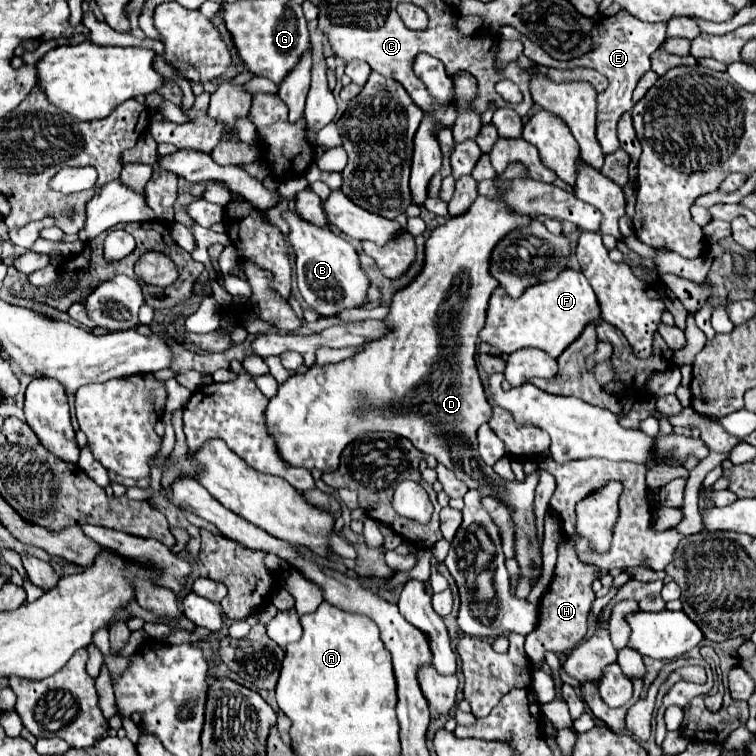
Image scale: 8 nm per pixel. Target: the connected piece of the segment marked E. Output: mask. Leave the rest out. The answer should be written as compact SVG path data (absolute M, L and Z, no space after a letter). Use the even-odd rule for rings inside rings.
M622 10L612 18L602 18L602 22L594 28L592 38L596 42L594 50L588 52L582 58L576 58L572 62L558 62L554 58L550 58L540 46L532 44L526 36L518 34L512 26L502 26L500 28L500 38L520 38L524 42L524 54L542 66L552 66L552 68L574 68L574 66L584 66L584 68L594 68L600 74L604 74L610 80L610 88L602 94L598 94L598 142L604 150L604 154L614 152L616 148L620 148L618 136L616 136L616 126L618 120L624 112L632 110L634 102L632 102L632 92L638 84L638 80L650 70L650 56L666 42L666 24L648 24L642 22L634 16L630 16L630 12Z

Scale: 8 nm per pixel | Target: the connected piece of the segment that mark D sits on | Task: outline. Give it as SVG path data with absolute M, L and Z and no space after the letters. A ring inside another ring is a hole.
M478 196L470 210L462 216L448 218L446 224L438 226L430 238L426 240L426 264L420 276L404 290L396 292L390 304L390 314L386 322L390 322L392 332L380 340L366 342L364 352L354 358L346 358L338 364L314 364L304 374L296 374L288 378L278 394L270 400L266 408L268 430L274 436L282 458L292 466L302 468L318 468L322 472L334 472L338 468L338 460L342 450L358 436L366 432L394 432L398 436L408 438L420 452L432 454L440 464L456 474L458 480L466 482L468 488L478 490L482 496L496 496L498 500L514 506L514 524L516 524L516 560L522 568L520 582L516 588L518 598L526 598L532 590L532 578L542 568L542 554L538 550L532 502L534 488L538 484L538 474L526 476L524 482L504 482L498 478L480 456L478 456L478 440L476 432L482 424L486 424L492 416L492 406L484 394L482 380L476 368L476 342L478 332L484 328L488 300L498 286L498 282L490 276L490 252L494 244L506 232L528 224L528 216L518 216L510 212L502 202L488 200Z

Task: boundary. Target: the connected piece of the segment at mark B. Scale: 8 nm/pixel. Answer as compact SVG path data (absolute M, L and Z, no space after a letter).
M288 210L284 218L290 224L290 244L296 250L298 288L302 292L302 298L308 302L308 306L326 318L334 318L342 310L348 310L348 308L364 306L368 302L370 280L364 268L360 266L354 246L342 236L336 236L334 232L330 232L328 226L316 228L304 222L292 210Z

